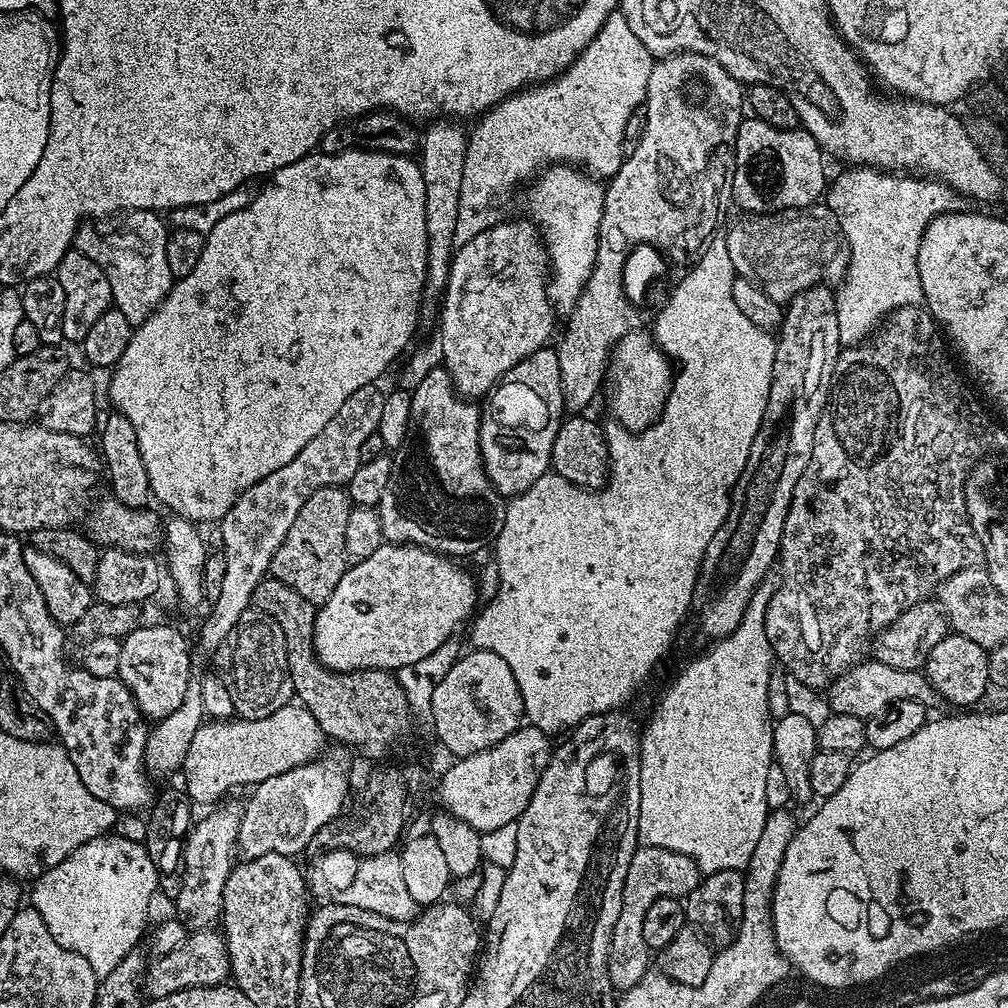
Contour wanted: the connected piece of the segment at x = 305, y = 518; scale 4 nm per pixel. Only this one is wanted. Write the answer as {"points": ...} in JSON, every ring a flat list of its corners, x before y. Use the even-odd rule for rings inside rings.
{"points":[[343,487,319,488,306,498,306,506,298,510,298,518,290,525,282,546,272,559,271,579,298,590,302,598,317,606,324,604,330,594,334,594,338,582,342,582,344,569,349,567,346,558,346,518,354,507]]}

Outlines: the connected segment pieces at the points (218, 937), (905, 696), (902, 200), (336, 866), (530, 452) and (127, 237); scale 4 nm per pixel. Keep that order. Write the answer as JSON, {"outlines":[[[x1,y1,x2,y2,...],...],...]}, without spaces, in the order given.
{"outlines":[[[192,930,187,933,184,941,175,946,169,953,157,955,147,961,142,977,142,992,145,997,157,1000,166,994,174,994,187,988,205,988,218,986,229,979,228,947,224,945,224,937,216,930]],[[874,658,865,659,853,668,847,668,844,673,829,684,826,689,829,709,838,714,854,714,854,718,867,722,878,710,886,710,894,702,917,700,925,709,932,710,935,704,941,703,940,696,930,686,928,679,920,670,894,670,894,666,886,666]],[[852,166,847,170,833,184,831,181,830,207,844,232,849,254,848,273,836,292,840,343,855,346,867,341,868,331,875,329,895,308,923,301,918,274,922,234,934,217,957,211,962,200,943,180,867,166]],[[341,851,323,857,324,880,313,882,312,888,324,902,358,906,358,910,370,910,391,920,411,921,417,915,418,905,410,898,410,890,402,874,402,862,395,851,377,856,359,856]],[[545,346,522,358,488,393,486,403,480,413,484,472,501,496,511,498,530,490,549,471,554,438,566,416,556,348]],[[137,212,134,220,136,232,124,232,121,236,103,236,95,223,81,223,74,241,75,251,86,254,86,258,94,258,94,262,102,266,110,282,114,307,126,314,133,326,150,318,150,314,167,298,174,283,170,262,166,262,169,225,155,212]]]}

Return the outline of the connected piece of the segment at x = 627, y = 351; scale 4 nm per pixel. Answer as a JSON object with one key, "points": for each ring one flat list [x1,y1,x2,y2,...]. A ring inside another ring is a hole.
{"points":[[639,330,627,332,616,346,608,362,607,383,612,384,612,412,615,423,632,432,651,428,660,419,664,403,672,389,674,364,665,356,651,335]]}

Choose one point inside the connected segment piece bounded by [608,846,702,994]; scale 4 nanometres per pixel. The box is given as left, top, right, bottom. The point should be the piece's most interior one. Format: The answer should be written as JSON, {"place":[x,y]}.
{"place":[654,873]}

